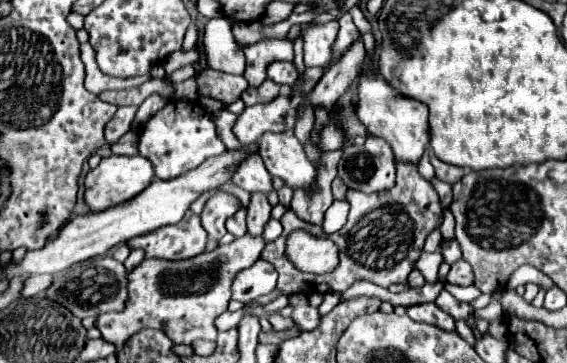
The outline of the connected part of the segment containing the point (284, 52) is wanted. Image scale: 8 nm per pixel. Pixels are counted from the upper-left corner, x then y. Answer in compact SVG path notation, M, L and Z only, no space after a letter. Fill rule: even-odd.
M262 38L256 44L250 44L244 48L246 54L246 72L244 78L250 86L260 86L268 78L266 70L276 60L292 60L292 42L290 40L278 40L278 38Z

